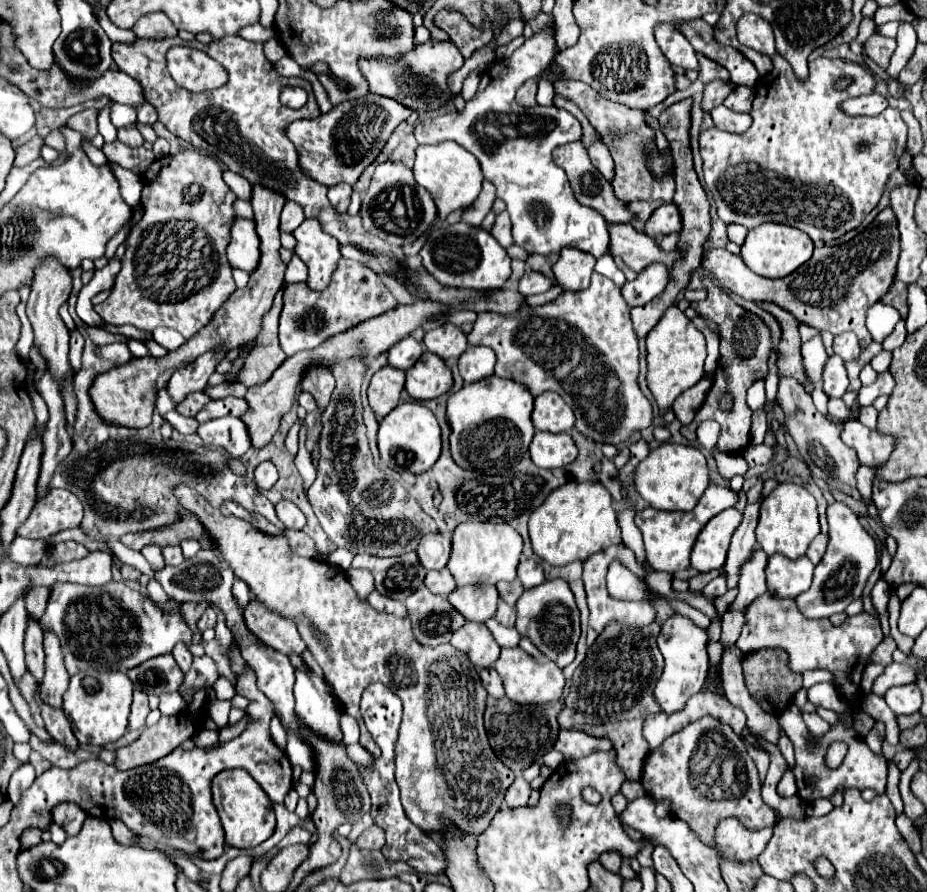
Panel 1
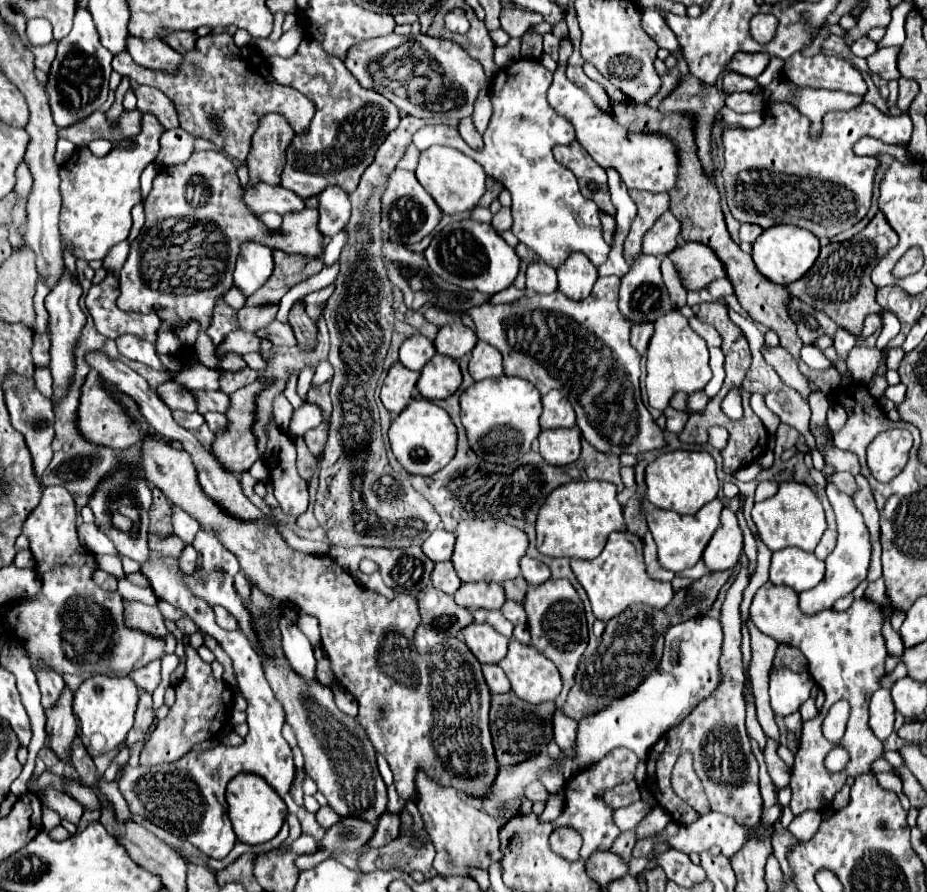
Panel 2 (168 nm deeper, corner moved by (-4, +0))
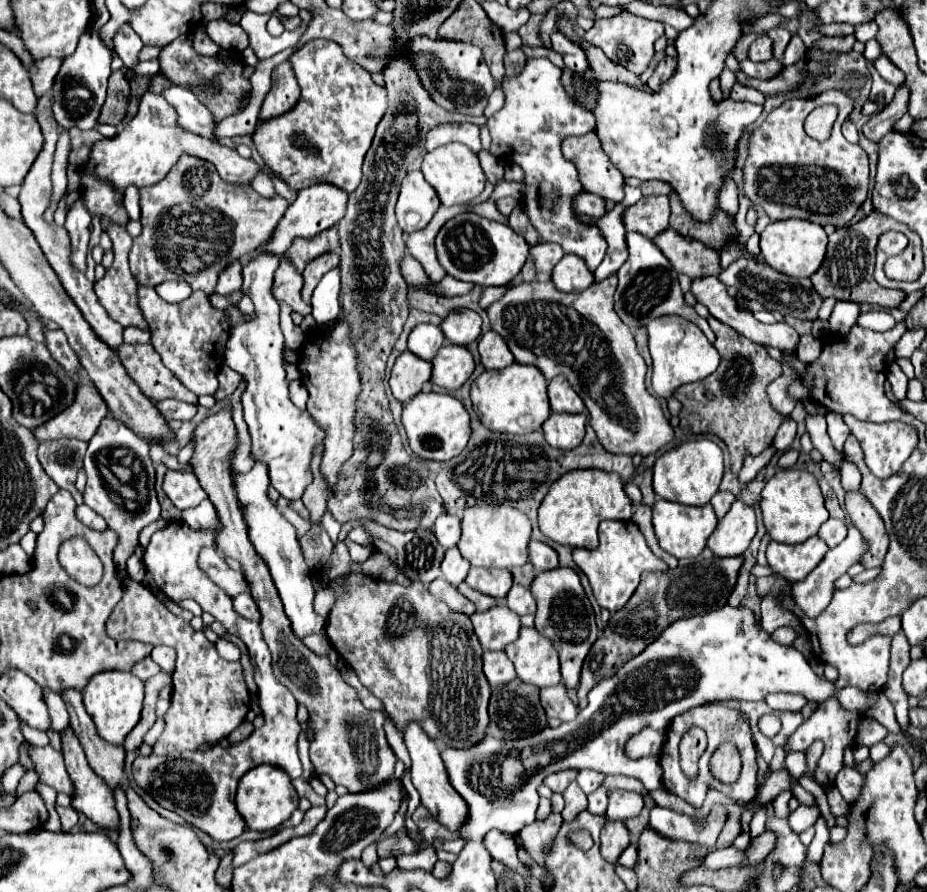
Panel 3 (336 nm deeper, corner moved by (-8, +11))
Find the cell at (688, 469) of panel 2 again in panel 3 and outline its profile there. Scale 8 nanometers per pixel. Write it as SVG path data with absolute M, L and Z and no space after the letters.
M708 438L690 440L658 456L654 464L654 492L656 496L670 502L688 504L688 506L704 506L718 492L722 472L724 472L724 466L722 466L720 446Z

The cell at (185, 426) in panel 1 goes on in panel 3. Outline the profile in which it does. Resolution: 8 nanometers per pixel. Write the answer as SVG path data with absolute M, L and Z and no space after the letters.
M160 400L156 402L156 408L162 412L166 420L190 420L198 412L196 404L188 404L180 400Z

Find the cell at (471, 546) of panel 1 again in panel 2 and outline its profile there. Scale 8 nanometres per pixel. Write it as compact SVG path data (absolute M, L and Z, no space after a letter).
M466 519L458 523L456 529L456 549L452 555L454 569L464 583L470 581L494 581L502 583L508 579L516 579L520 575L520 557L526 553L528 537L522 529L510 527L502 521L482 521L482 519Z

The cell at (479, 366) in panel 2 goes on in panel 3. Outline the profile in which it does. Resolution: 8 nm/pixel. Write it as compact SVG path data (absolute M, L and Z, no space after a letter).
M492 330L482 334L482 338L478 342L478 352L480 352L482 364L486 370L500 370L514 362L514 356L508 350L504 338Z

